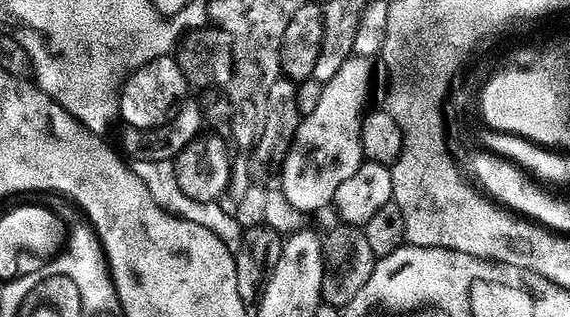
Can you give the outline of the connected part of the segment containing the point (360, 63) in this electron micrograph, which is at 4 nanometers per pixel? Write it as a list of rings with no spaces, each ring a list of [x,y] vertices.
[[[351,56],[343,67],[339,67],[339,75],[335,79],[324,82],[319,107],[311,115],[301,118],[301,124],[297,127],[297,135],[293,139],[293,146],[289,148],[289,154],[279,167],[281,173],[281,185],[279,192],[301,213],[312,215],[316,209],[329,209],[333,203],[333,196],[339,187],[363,164],[361,152],[361,131],[363,118],[366,116],[365,104],[369,101],[369,84],[373,81],[374,62],[367,57]]]

